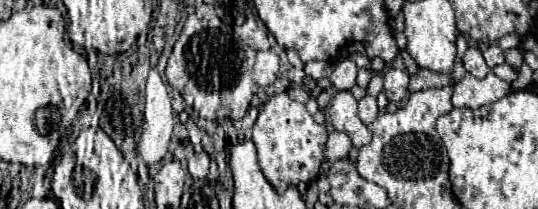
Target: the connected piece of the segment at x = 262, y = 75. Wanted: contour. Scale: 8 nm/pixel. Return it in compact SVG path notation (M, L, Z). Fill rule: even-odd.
M257 51L257 61L253 71L259 87L271 85L279 73L279 57L273 51Z

